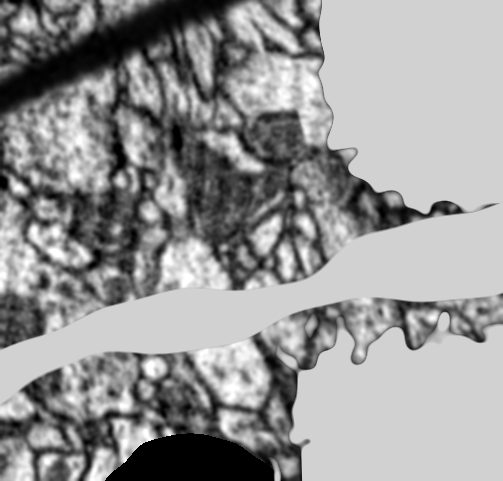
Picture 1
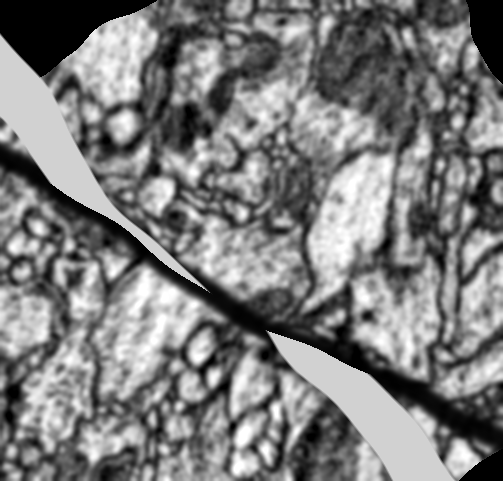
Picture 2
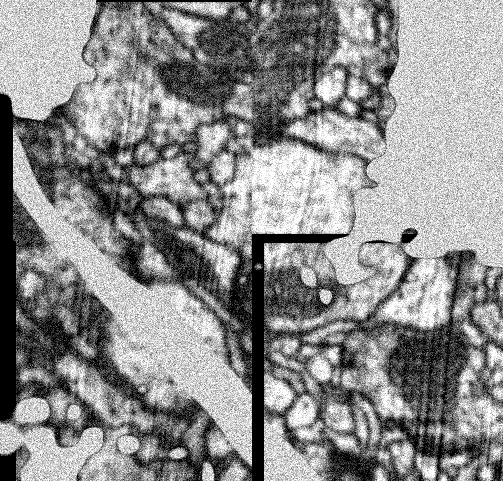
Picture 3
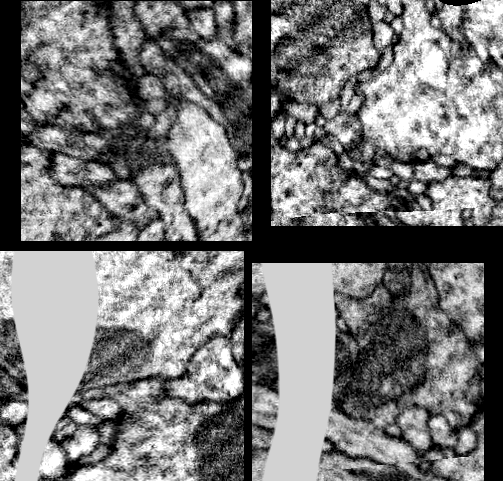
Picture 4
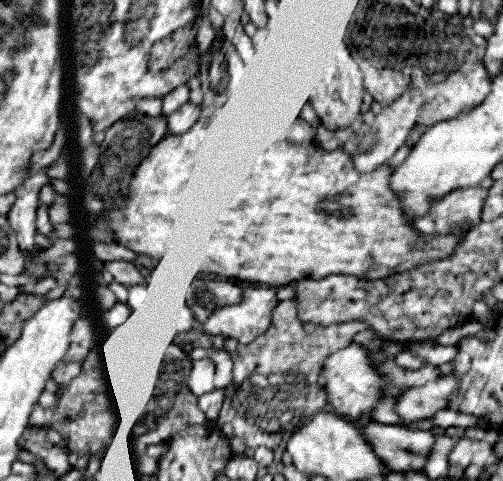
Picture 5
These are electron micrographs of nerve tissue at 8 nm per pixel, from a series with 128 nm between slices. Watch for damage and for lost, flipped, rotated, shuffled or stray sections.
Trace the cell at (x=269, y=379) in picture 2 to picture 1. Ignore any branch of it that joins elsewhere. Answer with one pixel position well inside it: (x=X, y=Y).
(x=286, y=339)

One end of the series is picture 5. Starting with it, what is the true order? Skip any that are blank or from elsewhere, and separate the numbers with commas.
5, 2, 3, 4, 1

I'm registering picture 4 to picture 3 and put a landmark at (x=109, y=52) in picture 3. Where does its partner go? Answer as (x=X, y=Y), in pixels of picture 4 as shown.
(x=405, y=64)

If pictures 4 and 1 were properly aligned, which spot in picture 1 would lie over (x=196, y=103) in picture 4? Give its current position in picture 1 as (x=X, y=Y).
(x=167, y=185)

